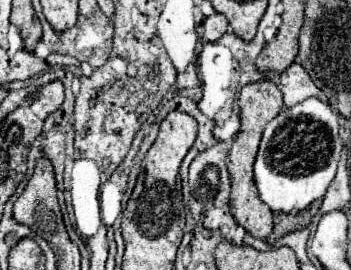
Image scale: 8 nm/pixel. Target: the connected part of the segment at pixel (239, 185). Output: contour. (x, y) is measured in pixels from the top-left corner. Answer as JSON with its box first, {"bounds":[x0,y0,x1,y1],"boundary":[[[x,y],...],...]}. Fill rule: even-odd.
{"bounds":[226,79,284,239],"boundary":[[[262,79],[256,83],[248,83],[242,87],[240,91],[240,119],[242,119],[242,127],[236,135],[236,141],[228,153],[226,165],[230,171],[230,179],[232,179],[232,193],[230,193],[230,211],[234,215],[234,219],[254,237],[258,239],[266,239],[272,233],[272,211],[270,207],[260,199],[258,191],[256,191],[256,181],[254,181],[254,157],[260,145],[260,137],[264,131],[264,123],[268,123],[268,119],[274,119],[284,103],[282,103],[282,91],[280,87],[276,87],[276,83],[272,83],[270,79]]]}

